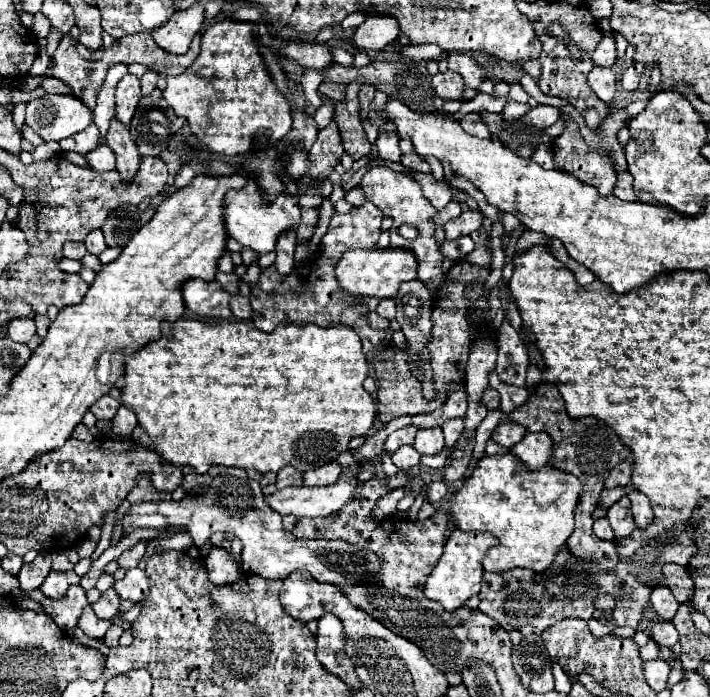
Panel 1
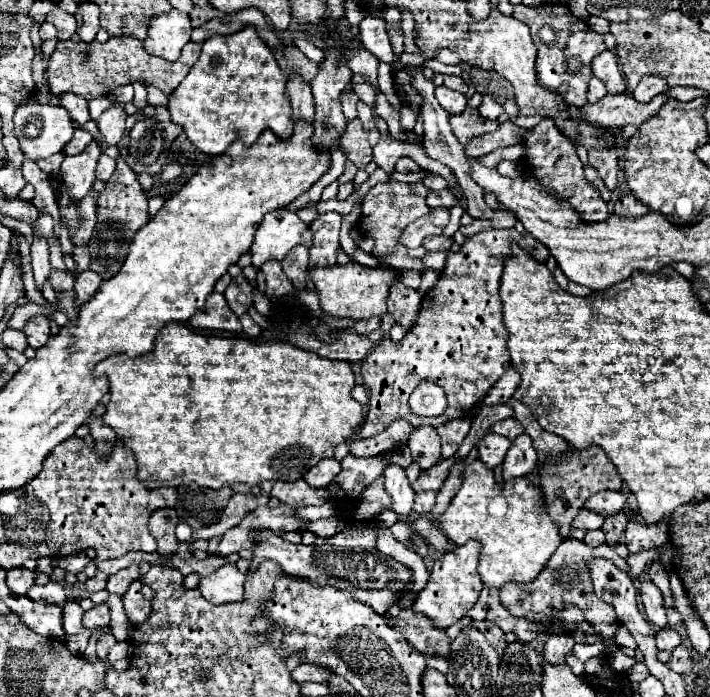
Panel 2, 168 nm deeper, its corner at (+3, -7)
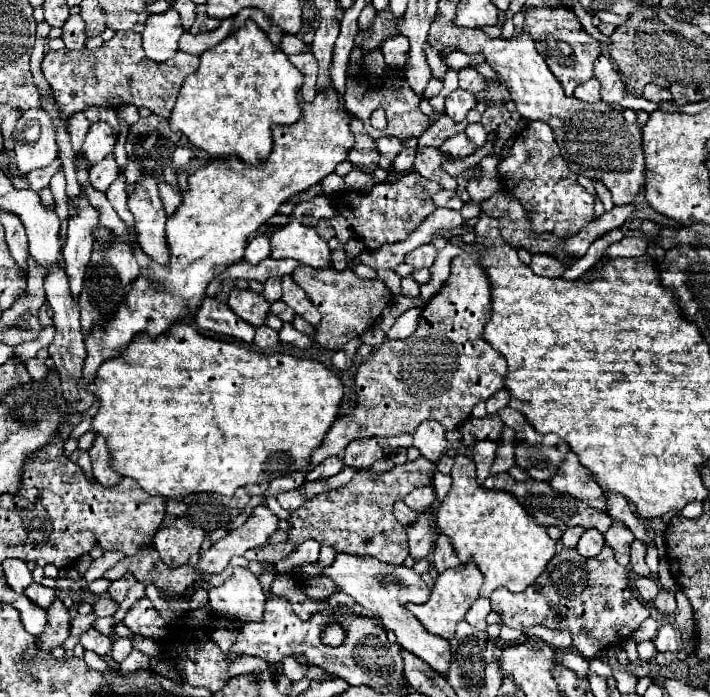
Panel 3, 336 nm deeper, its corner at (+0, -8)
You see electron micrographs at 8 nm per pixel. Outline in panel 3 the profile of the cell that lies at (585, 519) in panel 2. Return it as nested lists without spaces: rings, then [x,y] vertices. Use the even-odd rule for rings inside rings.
[[[571,527],[571,529],[567,529],[567,531],[563,533],[563,537],[561,537],[561,541],[563,541],[563,547],[565,547],[565,549],[571,549],[571,547],[575,547],[575,545],[579,543],[581,535],[583,535],[583,529],[581,529],[581,527]]]

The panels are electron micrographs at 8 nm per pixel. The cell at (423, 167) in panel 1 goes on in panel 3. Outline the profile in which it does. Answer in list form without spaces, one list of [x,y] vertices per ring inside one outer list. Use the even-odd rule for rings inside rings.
[[[403,147],[399,157],[395,157],[395,161],[393,161],[393,169],[403,171],[407,167],[413,167],[413,161],[415,161],[415,151],[409,149],[409,147]]]

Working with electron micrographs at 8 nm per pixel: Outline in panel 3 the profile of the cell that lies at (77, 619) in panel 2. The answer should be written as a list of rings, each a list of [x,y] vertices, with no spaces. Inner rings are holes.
[[[55,599],[53,605],[47,609],[47,629],[37,637],[39,649],[51,651],[57,645],[63,645],[63,641],[69,637],[69,621],[71,611],[63,605],[61,599]]]

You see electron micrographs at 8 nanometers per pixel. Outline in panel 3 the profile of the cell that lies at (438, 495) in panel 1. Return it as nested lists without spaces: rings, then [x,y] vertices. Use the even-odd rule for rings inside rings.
[[[425,485],[425,487],[421,487],[421,489],[413,489],[403,501],[405,501],[411,509],[423,513],[423,509],[429,507],[429,505],[433,503],[433,499],[435,499],[433,487],[431,487],[431,485]]]

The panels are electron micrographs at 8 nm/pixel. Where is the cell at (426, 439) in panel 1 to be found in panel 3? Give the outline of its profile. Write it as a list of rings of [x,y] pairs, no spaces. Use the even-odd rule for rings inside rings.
[[[423,421],[415,431],[415,447],[421,451],[421,455],[429,461],[439,461],[439,457],[445,453],[447,439],[445,429],[437,421]]]

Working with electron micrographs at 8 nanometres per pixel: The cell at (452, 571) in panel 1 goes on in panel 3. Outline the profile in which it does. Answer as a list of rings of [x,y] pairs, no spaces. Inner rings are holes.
[[[471,563],[471,565],[459,565],[455,569],[447,569],[443,571],[433,587],[431,599],[423,605],[415,605],[415,603],[407,603],[407,609],[421,621],[421,625],[433,633],[439,635],[443,639],[451,639],[455,633],[455,625],[459,621],[465,619],[467,609],[471,609],[471,605],[479,599],[479,589],[483,585],[483,575],[481,571]]]

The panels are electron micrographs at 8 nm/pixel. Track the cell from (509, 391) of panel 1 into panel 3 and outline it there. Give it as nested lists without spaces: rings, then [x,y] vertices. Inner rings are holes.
[[[573,451],[567,453],[567,459],[563,461],[559,473],[549,483],[555,491],[571,493],[571,497],[579,497],[581,501],[587,501],[587,505],[591,505],[593,509],[609,513],[607,493],[589,477],[587,469],[579,465],[579,459]]]

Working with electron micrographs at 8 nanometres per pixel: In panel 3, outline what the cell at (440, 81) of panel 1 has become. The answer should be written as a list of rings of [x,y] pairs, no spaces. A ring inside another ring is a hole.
[[[457,89],[457,91],[453,91],[453,93],[445,99],[445,113],[447,113],[453,121],[461,123],[475,105],[477,105],[477,99],[475,99],[473,93],[467,93],[467,91],[463,91],[463,89]]]

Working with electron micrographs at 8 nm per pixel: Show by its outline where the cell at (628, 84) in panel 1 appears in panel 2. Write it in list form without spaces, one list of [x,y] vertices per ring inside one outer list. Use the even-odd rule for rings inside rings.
[[[642,76],[642,80],[634,88],[634,98],[638,102],[650,102],[656,94],[666,92],[666,90],[668,90],[668,84],[666,84],[664,78],[660,78],[660,76]]]

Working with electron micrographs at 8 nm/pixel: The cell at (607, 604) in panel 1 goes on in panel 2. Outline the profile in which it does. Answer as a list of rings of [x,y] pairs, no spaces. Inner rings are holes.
[[[564,540],[558,546],[558,550],[552,554],[552,558],[548,560],[548,564],[538,574],[536,580],[532,580],[528,584],[504,584],[502,592],[500,592],[500,602],[508,608],[508,612],[512,616],[524,616],[526,612],[538,612],[538,614],[554,616],[558,610],[562,610],[564,604],[576,604],[578,608],[584,610],[586,620],[594,626],[592,634],[614,636],[614,632],[618,628],[618,618],[614,614],[614,608],[610,604],[602,602],[598,596],[594,596],[594,590],[592,590],[592,578],[588,572],[588,562],[594,556],[602,556],[602,558],[608,558],[614,562],[622,562],[622,570],[626,570],[626,560],[616,556],[616,552],[612,552],[612,548],[608,548],[606,544],[602,544],[598,548],[590,548],[580,540]]]

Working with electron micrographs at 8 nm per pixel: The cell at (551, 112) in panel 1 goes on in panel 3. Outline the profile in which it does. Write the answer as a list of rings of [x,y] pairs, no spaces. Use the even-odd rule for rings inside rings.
[[[465,133],[449,137],[449,139],[447,139],[447,141],[445,141],[445,143],[443,143],[439,149],[441,149],[445,155],[453,157],[453,159],[467,157],[467,155],[475,153],[475,149],[473,149],[473,145],[471,145],[471,141],[467,139],[467,135],[465,135]]]

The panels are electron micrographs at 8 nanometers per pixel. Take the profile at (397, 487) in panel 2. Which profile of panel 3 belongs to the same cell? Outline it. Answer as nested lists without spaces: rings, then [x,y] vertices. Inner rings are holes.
[[[395,503],[395,509],[393,509],[393,513],[395,513],[395,517],[397,517],[397,521],[401,523],[401,525],[413,525],[415,521],[417,521],[417,517],[419,517],[419,513],[415,513],[413,509],[409,509],[405,503]]]

